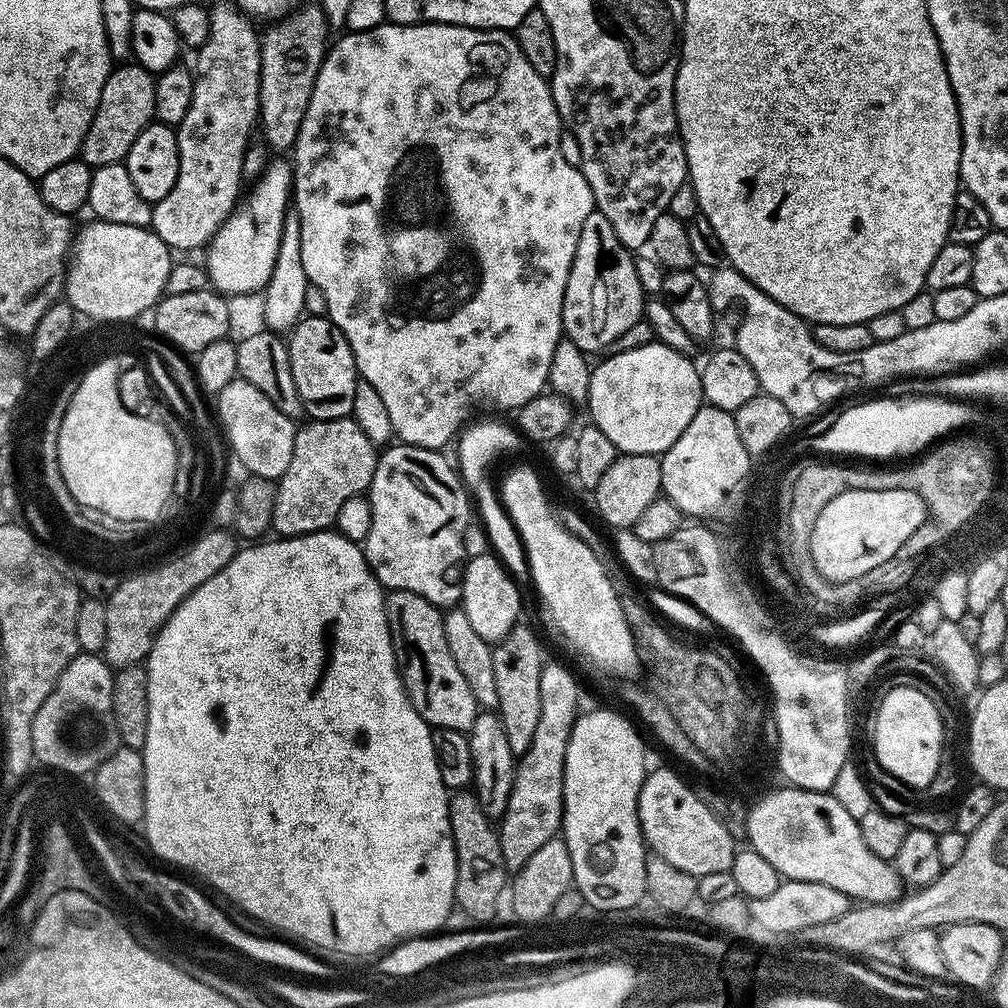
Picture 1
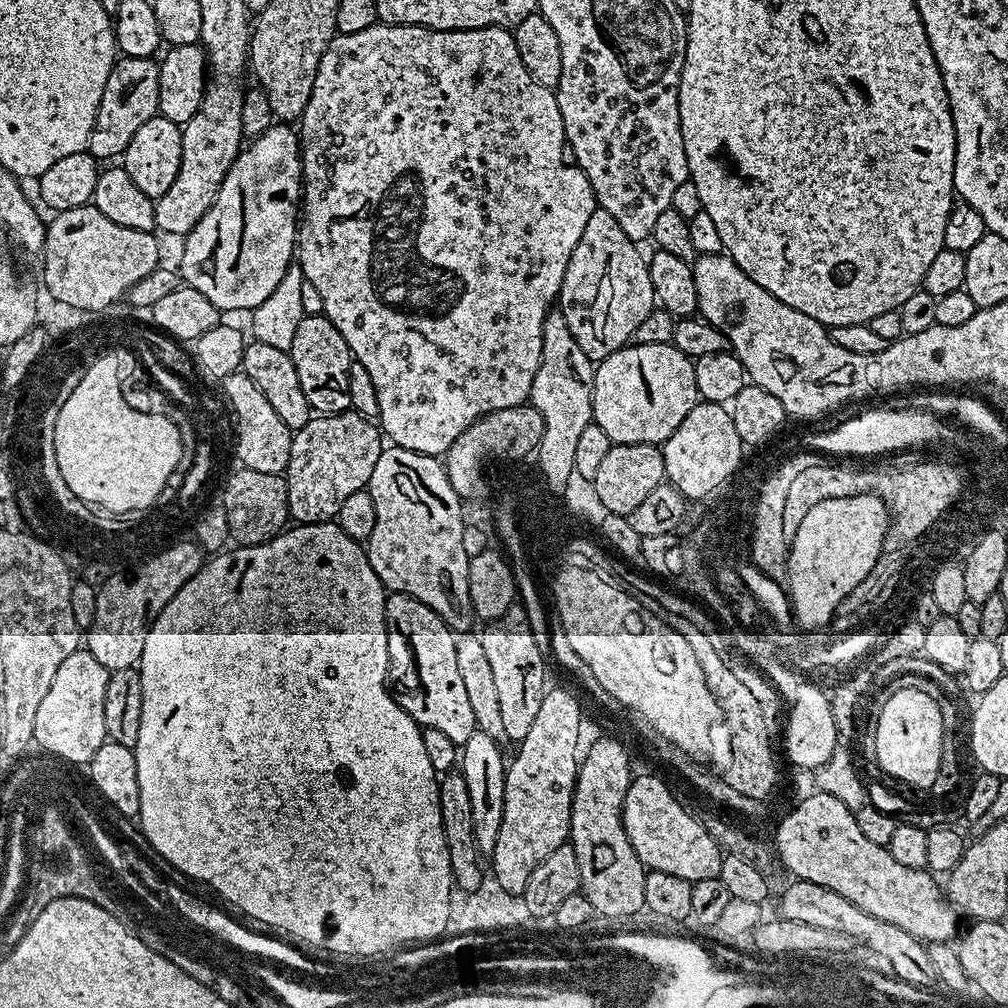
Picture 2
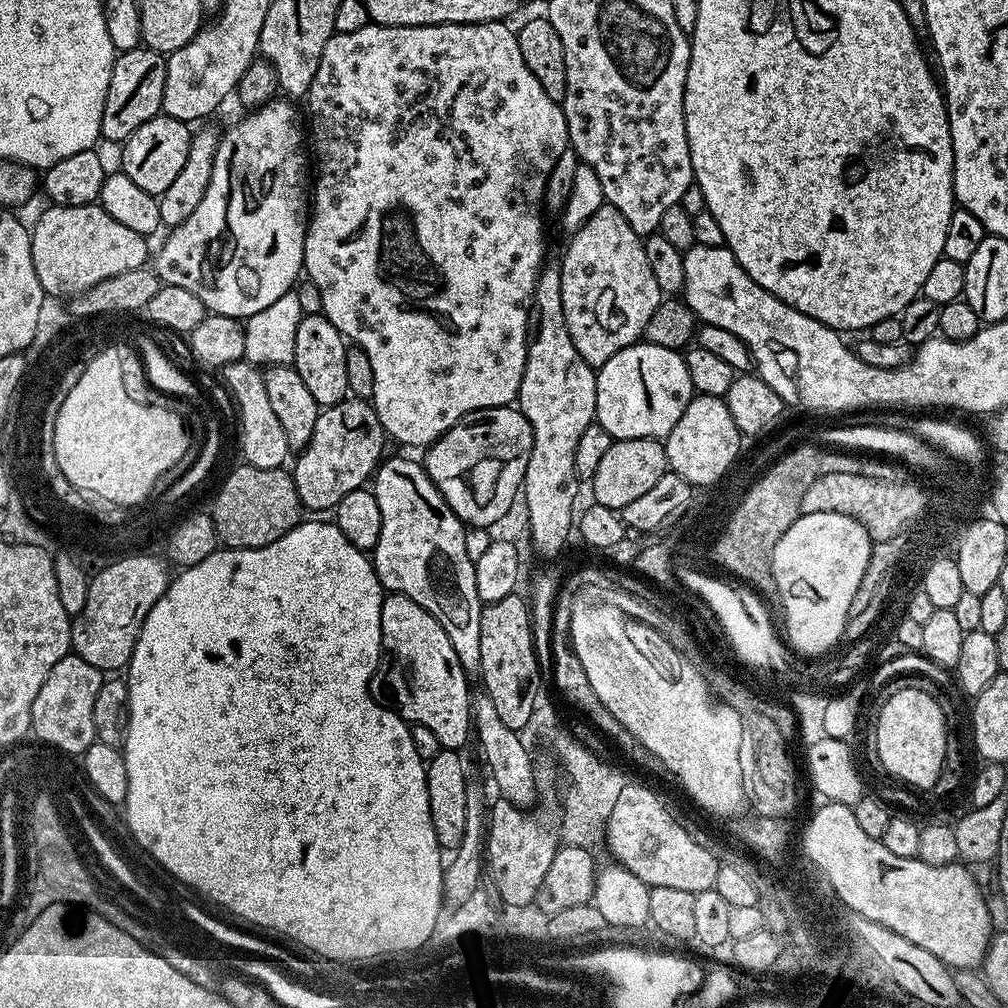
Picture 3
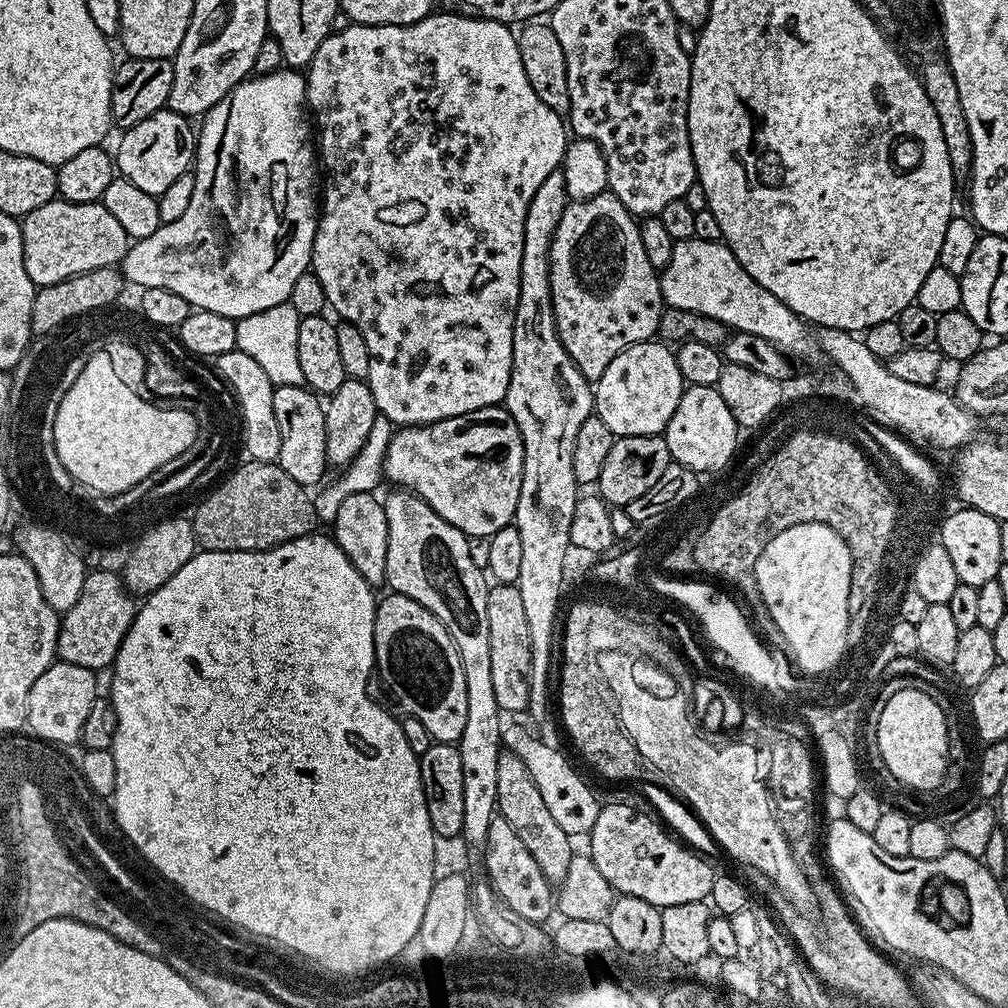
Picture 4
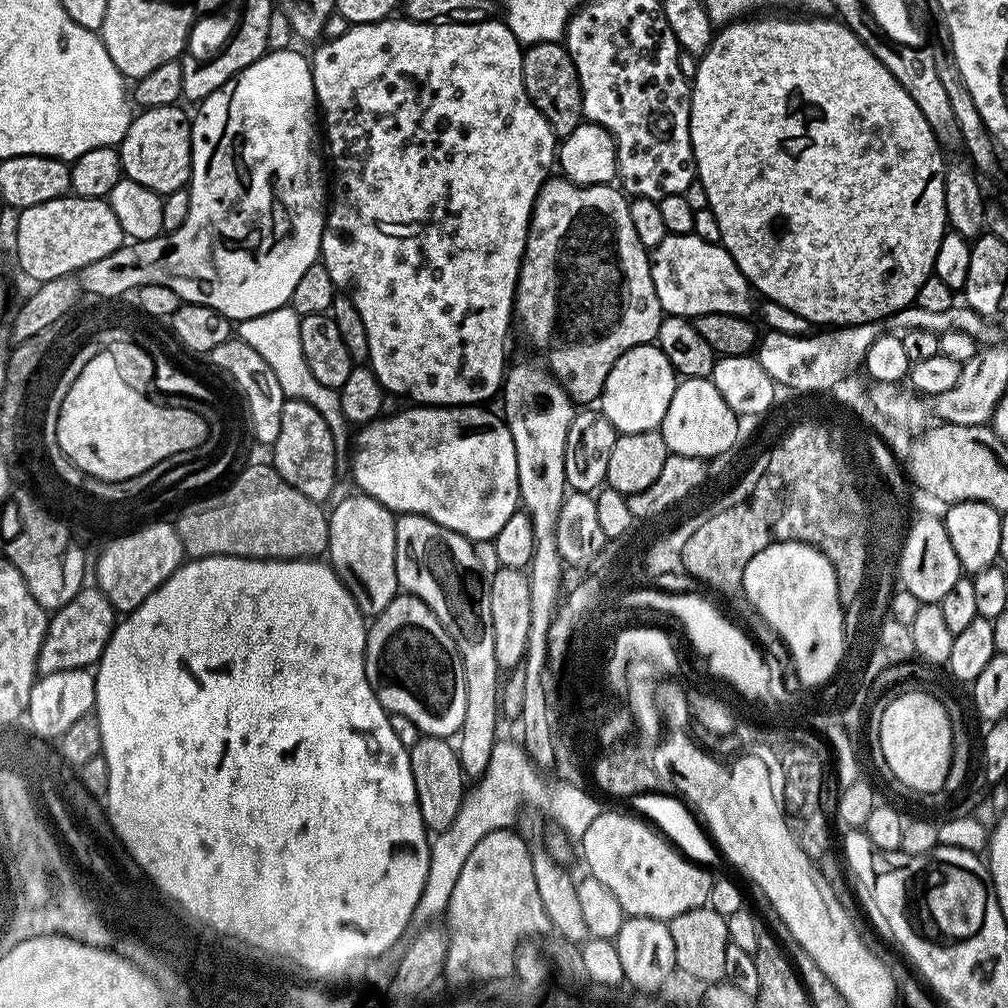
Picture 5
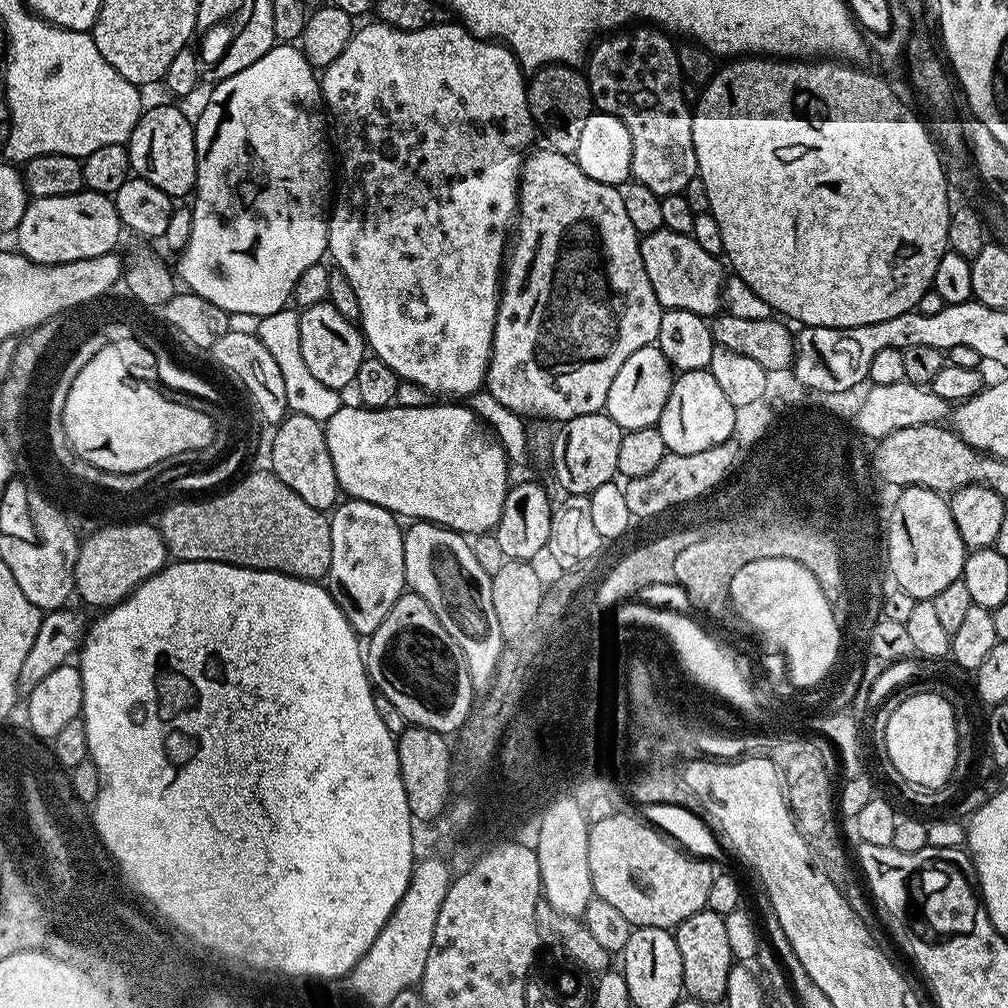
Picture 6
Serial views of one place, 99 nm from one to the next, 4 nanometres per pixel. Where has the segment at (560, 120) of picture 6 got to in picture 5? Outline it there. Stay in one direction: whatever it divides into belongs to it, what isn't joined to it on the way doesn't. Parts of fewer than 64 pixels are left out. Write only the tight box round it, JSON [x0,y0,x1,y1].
[522,43,584,138]

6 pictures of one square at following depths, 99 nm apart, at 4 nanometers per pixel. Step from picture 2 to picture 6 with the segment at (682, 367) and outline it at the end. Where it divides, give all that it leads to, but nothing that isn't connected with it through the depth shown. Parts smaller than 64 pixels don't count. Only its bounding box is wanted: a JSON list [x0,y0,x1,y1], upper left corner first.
[604,344,674,432]

